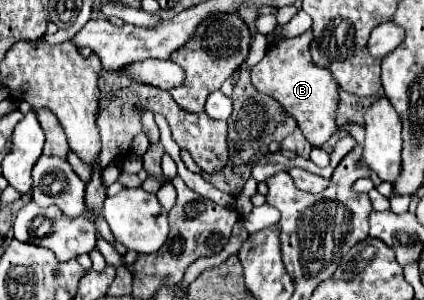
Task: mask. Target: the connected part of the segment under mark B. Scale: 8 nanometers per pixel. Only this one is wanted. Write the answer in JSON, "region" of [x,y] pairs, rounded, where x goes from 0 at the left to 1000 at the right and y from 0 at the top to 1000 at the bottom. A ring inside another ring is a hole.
{"region":[[[733,100],[719,113],[667,133],[634,160],[625,193],[597,220],[592,233],[592,273],[606,300],[620,313],[639,313],[682,380],[696,387],[715,453],[733,473],[733,487],[762,487],[795,433],[790,420],[790,367],[795,367],[795,273],[781,260],[781,240],[767,227],[752,227],[733,207],[729,187],[729,140],[733,140]]]}

